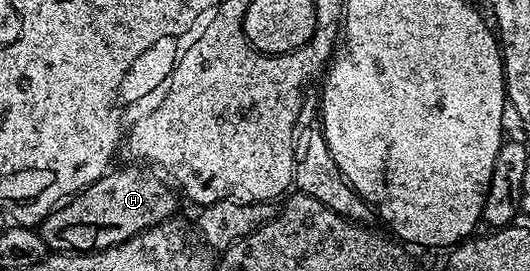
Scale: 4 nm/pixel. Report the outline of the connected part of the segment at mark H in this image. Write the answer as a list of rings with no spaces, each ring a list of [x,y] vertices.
[[[145,166],[133,167],[137,168],[114,167],[94,184],[52,209],[39,224],[46,249],[54,253],[98,252],[127,242],[135,234],[170,219],[177,208],[178,193],[156,171]]]

